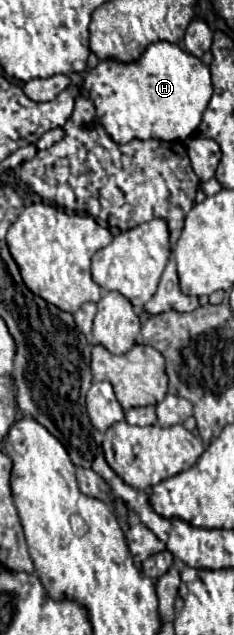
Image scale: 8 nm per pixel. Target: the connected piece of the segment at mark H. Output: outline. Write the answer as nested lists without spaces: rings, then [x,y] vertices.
[[[170,42],[150,44],[134,62],[100,60],[88,70],[82,88],[94,102],[96,120],[116,144],[138,140],[186,140],[190,138],[212,98],[212,78],[200,58]]]

